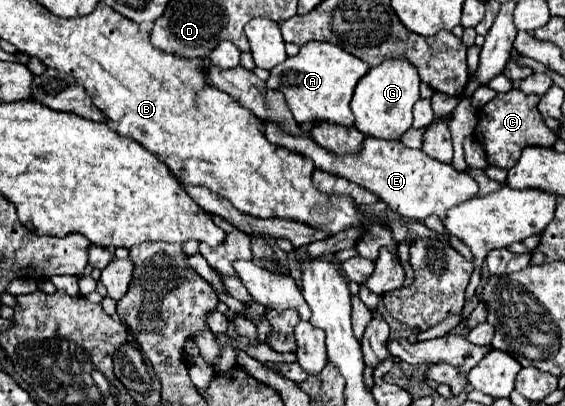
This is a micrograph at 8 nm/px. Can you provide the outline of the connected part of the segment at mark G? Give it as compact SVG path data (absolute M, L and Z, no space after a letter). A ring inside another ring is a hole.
M385 60L383 64L371 68L363 80L359 80L351 110L355 114L355 128L365 136L375 136L381 140L399 140L413 122L413 104L419 100L419 74L415 66L407 60Z

